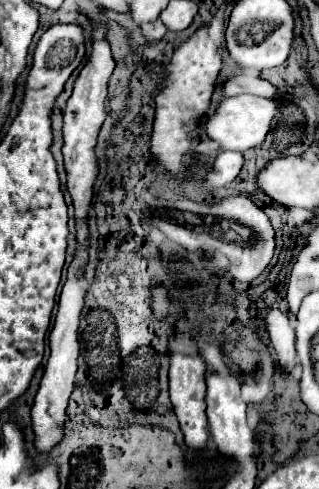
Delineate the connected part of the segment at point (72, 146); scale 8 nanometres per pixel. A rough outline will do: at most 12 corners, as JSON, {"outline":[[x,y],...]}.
{"outline":[[108,25],[92,27],[92,53],[64,111],[64,161],[78,219],[74,267],[88,259],[84,223],[98,173],[114,57]]}

